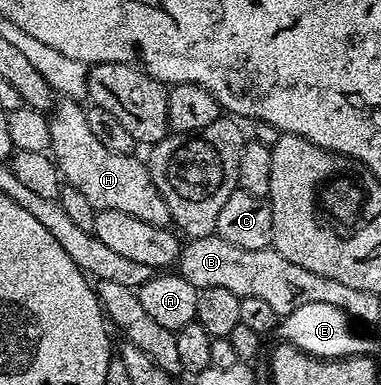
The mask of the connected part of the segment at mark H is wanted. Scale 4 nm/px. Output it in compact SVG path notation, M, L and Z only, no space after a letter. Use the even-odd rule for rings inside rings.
M60 99L55 102L50 113L50 139L52 148L50 156L56 162L61 178L67 184L78 187L86 199L97 210L109 209L122 211L126 215L134 215L146 223L168 225L170 218L168 208L158 191L154 187L152 177L148 173L148 166L136 155L115 153L110 151L90 131L88 114L85 106L78 101Z

